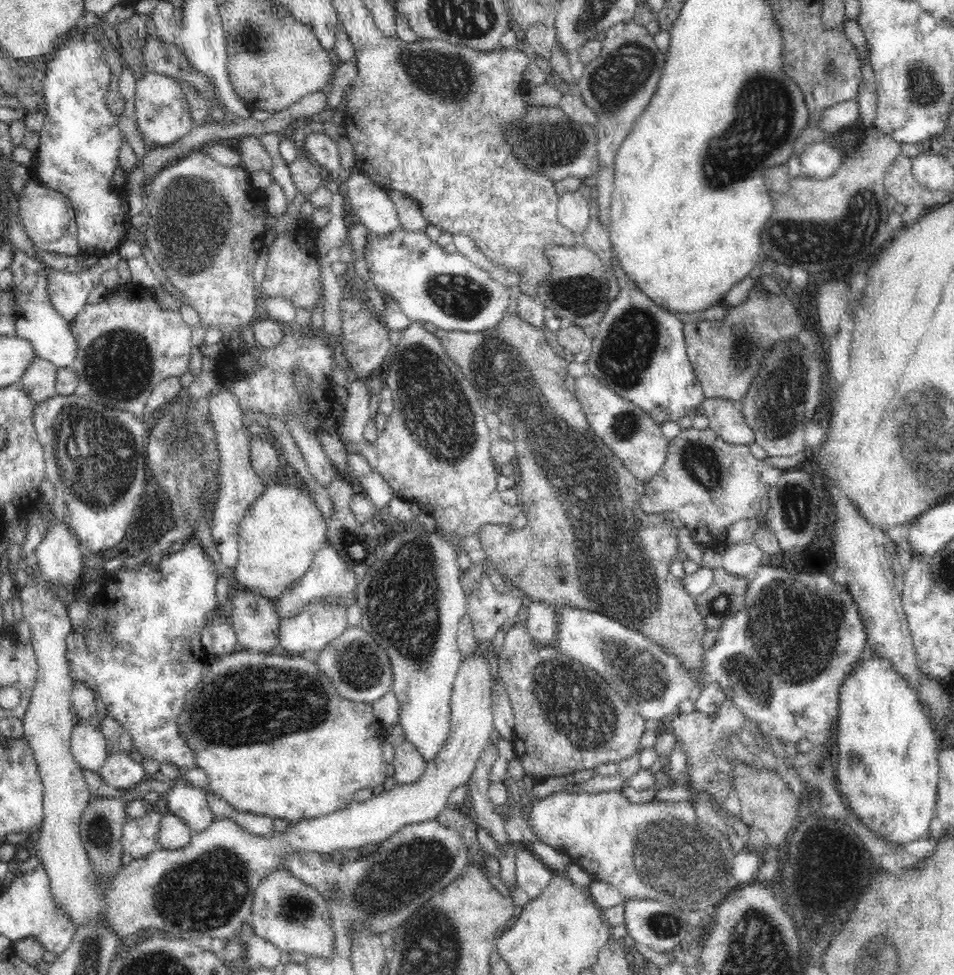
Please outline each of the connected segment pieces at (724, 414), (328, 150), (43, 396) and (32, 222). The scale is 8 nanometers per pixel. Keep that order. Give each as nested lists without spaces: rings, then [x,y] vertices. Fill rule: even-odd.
[[[705,398],[699,412],[706,416],[709,429],[721,440],[742,446],[750,446],[755,442],[754,432],[748,427],[743,411],[738,411],[736,401]]]
[[[309,133],[304,137],[303,150],[321,166],[325,182],[337,185],[341,164],[336,140],[325,133]]]
[[[34,356],[32,364],[20,378],[23,389],[28,393],[33,403],[44,402],[52,396],[56,396],[55,382],[58,369],[52,363]]]
[[[30,178],[24,185],[18,200],[21,222],[34,246],[55,255],[77,256],[80,252],[78,225],[73,218],[74,208],[64,193],[52,190],[36,179]]]

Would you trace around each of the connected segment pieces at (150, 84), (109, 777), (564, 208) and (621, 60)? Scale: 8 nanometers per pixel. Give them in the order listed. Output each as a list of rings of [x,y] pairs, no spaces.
[[[145,73],[136,80],[135,106],[136,127],[148,149],[174,144],[186,136],[194,126],[190,106],[179,81],[163,74]]]
[[[110,750],[108,758],[97,772],[101,779],[112,788],[132,788],[146,776],[142,763],[130,757],[130,752]]]
[[[567,191],[559,197],[557,204],[558,218],[565,228],[581,237],[590,219],[590,205],[581,192]]]
[[[634,21],[620,22],[604,31],[602,50],[598,58],[592,60],[583,70],[583,75],[575,83],[575,91],[584,104],[596,114],[597,153],[599,172],[597,176],[598,219],[604,229],[610,230],[610,204],[615,172],[615,156],[639,116],[652,100],[660,82],[666,53],[656,45],[653,35],[644,26]]]

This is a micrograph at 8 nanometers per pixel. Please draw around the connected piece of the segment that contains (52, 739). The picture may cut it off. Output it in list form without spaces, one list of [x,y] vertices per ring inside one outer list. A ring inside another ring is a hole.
[[[33,562],[32,565],[37,573],[34,574],[34,578],[29,575],[29,581],[22,588],[20,597],[16,604],[18,606],[18,610],[20,611],[20,617],[29,624],[31,636],[30,643],[33,646],[34,654],[36,655],[36,662],[38,663],[38,676],[36,676],[34,692],[32,694],[32,698],[30,698],[30,704],[28,704],[27,712],[23,719],[23,738],[26,739],[26,742],[28,742],[30,748],[34,751],[34,758],[37,762],[39,773],[41,774],[44,789],[44,818],[41,829],[39,830],[39,839],[35,845],[36,853],[34,856],[39,858],[40,864],[44,865],[50,881],[50,892],[52,893],[52,898],[54,903],[56,903],[56,907],[60,907],[60,909],[62,909],[62,913],[70,915],[70,919],[72,919],[74,927],[82,927],[93,919],[104,919],[104,921],[106,921],[106,925],[112,928],[112,931],[118,935],[118,949],[121,949],[122,946],[136,943],[141,937],[144,937],[146,933],[152,933],[153,931],[161,931],[170,937],[190,940],[192,942],[198,942],[198,940],[201,938],[231,939],[234,932],[238,931],[239,928],[243,926],[244,922],[249,921],[251,917],[253,898],[260,880],[264,880],[264,878],[266,878],[266,876],[268,876],[272,870],[276,870],[276,868],[284,869],[284,858],[286,858],[286,856],[290,856],[290,854],[294,854],[294,852],[317,852],[318,854],[327,854],[327,856],[330,856],[332,852],[337,853],[344,852],[344,850],[358,850],[359,848],[362,848],[362,846],[366,846],[366,844],[384,842],[386,838],[390,838],[394,832],[398,832],[398,830],[400,830],[400,828],[404,828],[404,826],[436,820],[437,816],[448,806],[447,800],[450,793],[455,788],[458,788],[458,786],[467,784],[468,780],[470,780],[470,776],[472,776],[472,772],[474,772],[474,768],[476,768],[476,762],[478,762],[478,758],[480,758],[480,752],[482,752],[482,750],[484,750],[484,748],[490,744],[490,740],[492,740],[492,732],[494,732],[495,727],[494,718],[492,716],[492,701],[490,701],[490,696],[492,693],[490,667],[488,667],[488,658],[490,655],[488,655],[488,653],[482,649],[482,645],[478,643],[474,648],[474,652],[470,652],[466,658],[461,658],[456,678],[454,678],[453,692],[451,696],[451,727],[448,733],[448,738],[444,741],[444,744],[438,751],[438,754],[429,763],[427,763],[424,774],[422,774],[422,776],[420,776],[420,778],[418,778],[414,784],[398,783],[390,790],[384,790],[379,795],[373,795],[372,798],[370,798],[370,800],[366,800],[366,802],[352,802],[346,808],[343,808],[338,812],[333,812],[332,814],[315,819],[291,823],[291,825],[284,832],[274,831],[268,836],[252,835],[252,833],[244,830],[244,828],[240,828],[240,825],[234,823],[234,821],[230,819],[214,819],[212,824],[208,825],[208,828],[205,828],[202,832],[194,833],[191,841],[182,848],[168,850],[160,846],[158,849],[154,850],[154,852],[151,852],[146,858],[132,860],[128,865],[122,865],[120,870],[118,870],[116,874],[113,874],[113,877],[109,883],[106,883],[103,887],[98,887],[98,885],[96,885],[96,879],[94,879],[94,873],[92,873],[94,872],[94,865],[92,865],[92,861],[90,861],[90,857],[88,857],[88,853],[86,852],[86,847],[84,847],[84,843],[82,842],[79,825],[81,816],[83,815],[84,809],[87,807],[91,795],[90,791],[88,791],[88,784],[86,781],[84,781],[82,767],[76,762],[76,759],[71,753],[71,734],[77,720],[74,718],[74,712],[72,711],[71,690],[73,682],[69,673],[68,659],[66,656],[67,634],[70,632],[70,630],[72,630],[72,624],[70,623],[70,619],[68,617],[67,605],[69,601],[62,602],[60,599],[54,597],[54,595],[52,595],[52,591],[50,591],[50,587],[53,586],[55,589],[55,587],[58,585],[52,585],[52,583],[50,583],[46,577],[42,577],[42,575],[40,575],[40,571],[38,571],[38,564]]]

